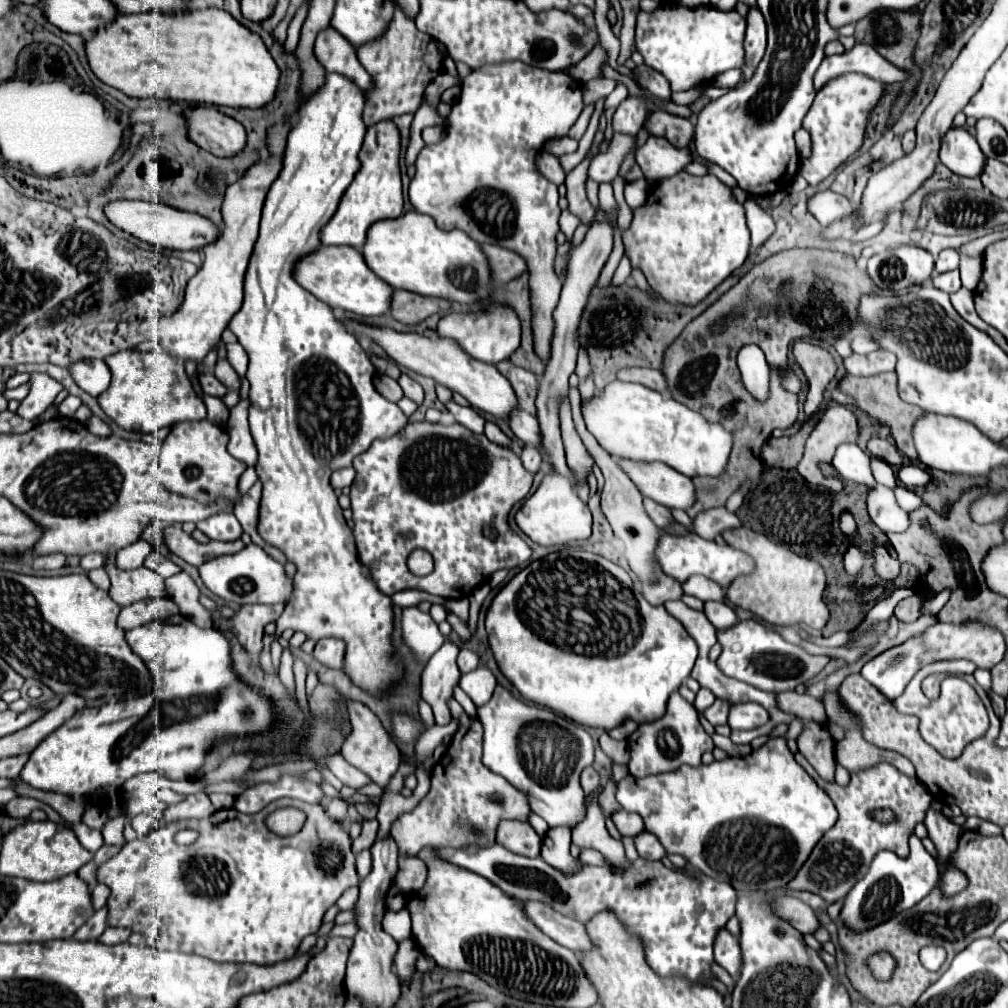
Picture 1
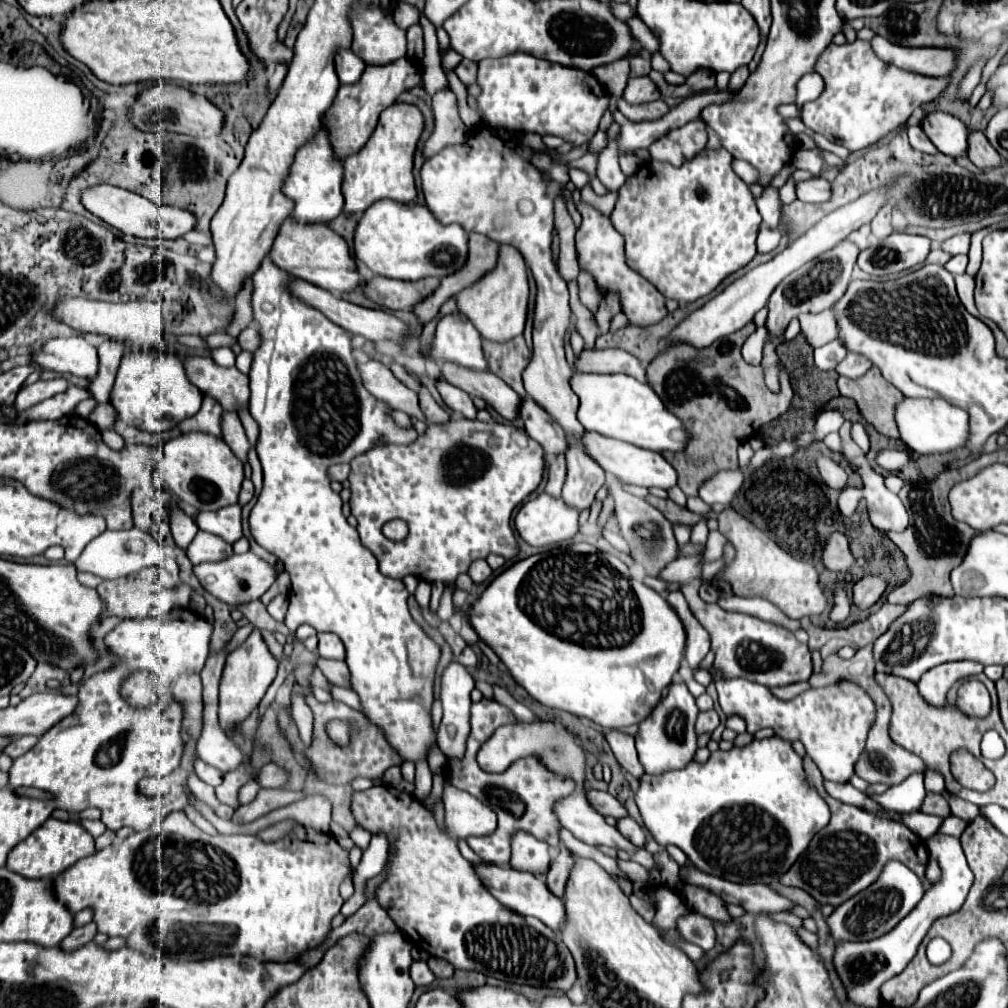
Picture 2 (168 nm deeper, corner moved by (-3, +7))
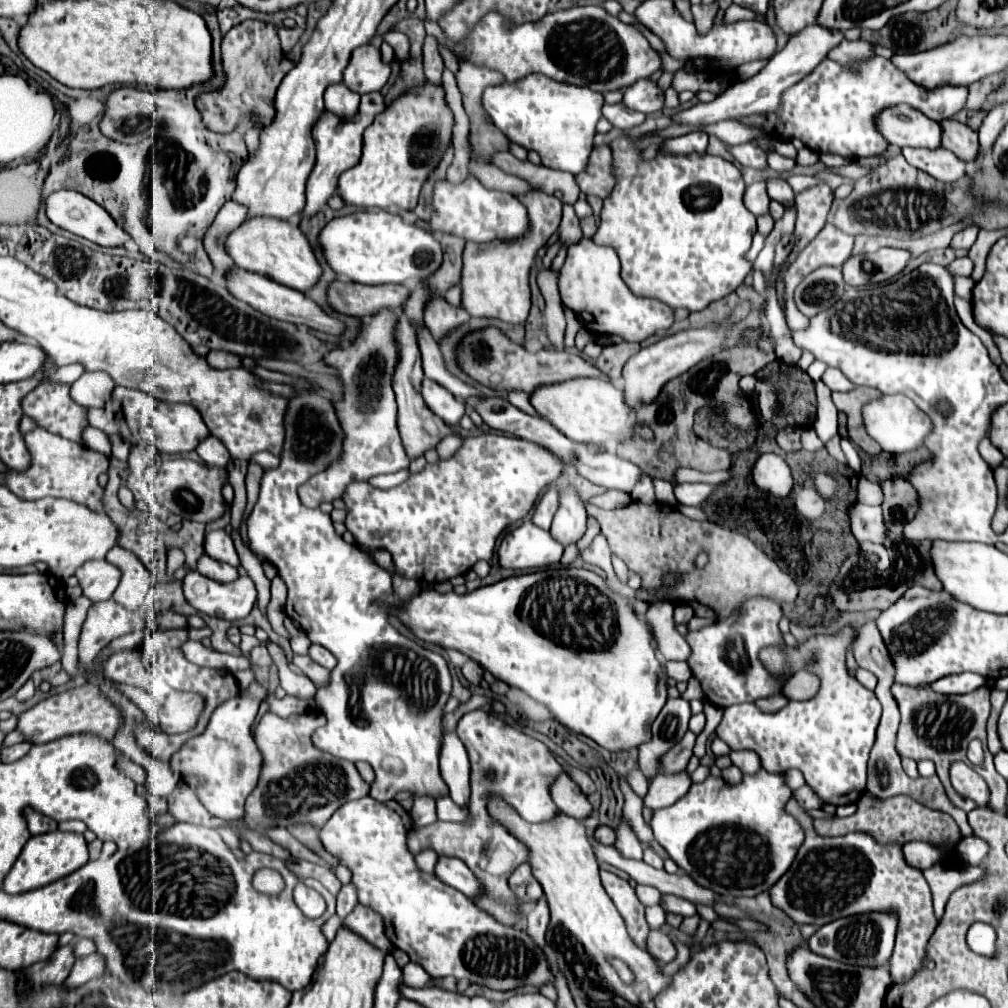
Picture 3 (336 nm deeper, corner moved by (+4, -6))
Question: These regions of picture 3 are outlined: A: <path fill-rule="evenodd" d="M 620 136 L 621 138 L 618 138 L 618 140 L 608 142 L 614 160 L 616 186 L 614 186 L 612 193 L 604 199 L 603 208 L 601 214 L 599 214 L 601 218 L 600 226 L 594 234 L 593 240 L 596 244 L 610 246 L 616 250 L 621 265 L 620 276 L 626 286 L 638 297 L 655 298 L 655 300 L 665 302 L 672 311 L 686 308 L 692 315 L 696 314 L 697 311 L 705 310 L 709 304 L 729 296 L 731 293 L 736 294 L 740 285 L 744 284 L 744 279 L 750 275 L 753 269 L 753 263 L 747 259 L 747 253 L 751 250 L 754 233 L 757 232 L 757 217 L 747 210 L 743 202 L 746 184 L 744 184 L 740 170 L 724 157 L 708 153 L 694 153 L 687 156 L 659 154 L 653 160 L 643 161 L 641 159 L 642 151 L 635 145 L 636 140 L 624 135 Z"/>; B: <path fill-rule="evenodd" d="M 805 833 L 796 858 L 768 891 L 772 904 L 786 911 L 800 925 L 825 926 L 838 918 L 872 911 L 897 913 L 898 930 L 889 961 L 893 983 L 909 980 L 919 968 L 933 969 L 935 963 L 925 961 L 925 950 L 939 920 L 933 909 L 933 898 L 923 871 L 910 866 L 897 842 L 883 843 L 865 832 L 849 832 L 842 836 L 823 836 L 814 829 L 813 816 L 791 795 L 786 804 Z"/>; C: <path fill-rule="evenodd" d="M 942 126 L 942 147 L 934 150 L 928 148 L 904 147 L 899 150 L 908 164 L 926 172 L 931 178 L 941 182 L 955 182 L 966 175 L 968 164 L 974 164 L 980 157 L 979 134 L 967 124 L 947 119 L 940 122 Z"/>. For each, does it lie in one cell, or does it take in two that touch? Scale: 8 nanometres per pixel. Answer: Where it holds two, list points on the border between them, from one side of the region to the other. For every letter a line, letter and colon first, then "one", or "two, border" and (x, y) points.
A: one
B: one
C: two, border (943, 147), (949, 149), (960, 159), (968, 163)

